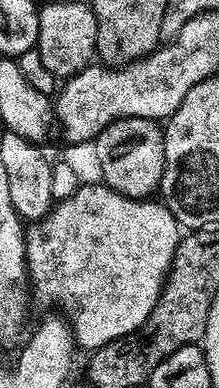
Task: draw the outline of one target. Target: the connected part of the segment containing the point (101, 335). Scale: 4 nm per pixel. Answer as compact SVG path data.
M95 181L95 183L83 182L78 191L72 193L72 197L61 200L44 219L35 222L31 226L34 228L29 228L26 231L26 269L30 273L31 282L36 284L37 294L39 291L46 299L58 299L59 303L66 309L64 313L74 333L75 344L79 348L90 347L89 349L97 349L108 345L112 341L132 333L140 325L144 325L148 313L152 313L152 309L166 285L166 276L170 274L170 266L174 260L180 238L180 224L176 216L166 208L165 203L161 201L153 203L154 201L150 197L133 199L127 195L121 195L101 181Z

